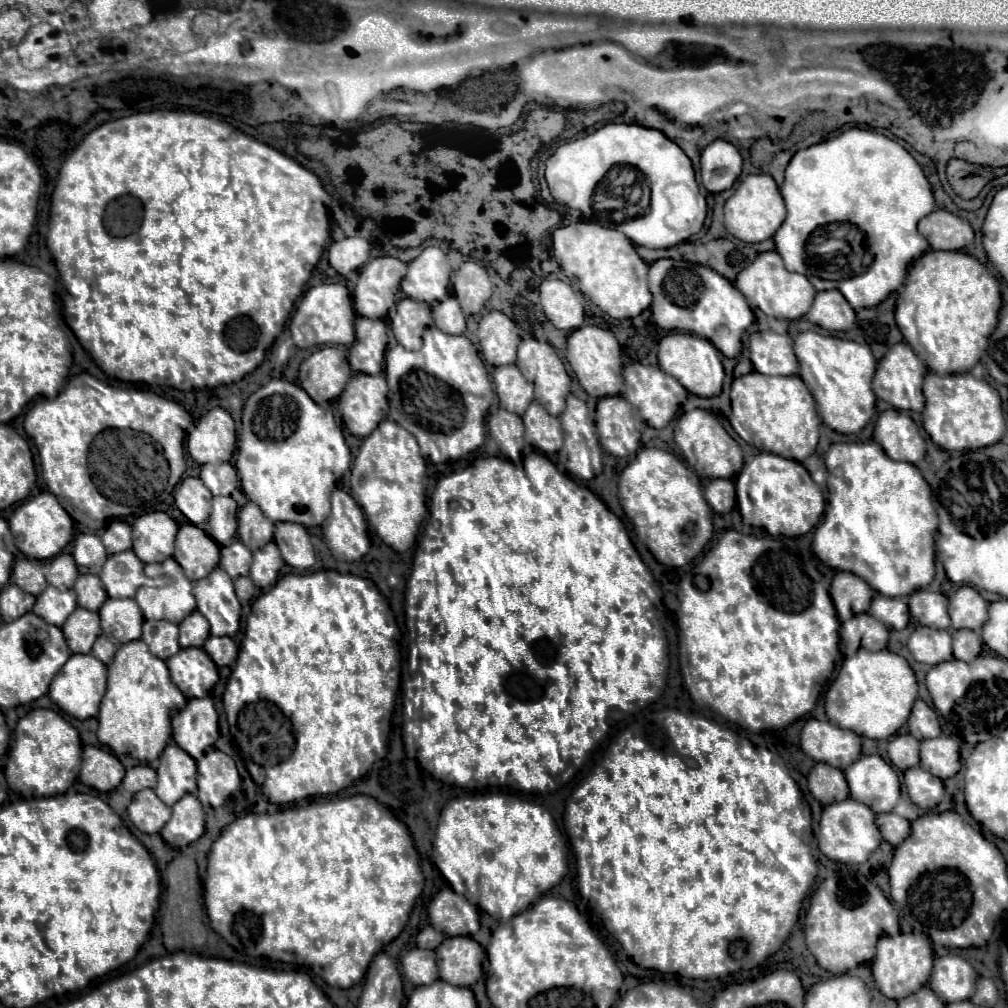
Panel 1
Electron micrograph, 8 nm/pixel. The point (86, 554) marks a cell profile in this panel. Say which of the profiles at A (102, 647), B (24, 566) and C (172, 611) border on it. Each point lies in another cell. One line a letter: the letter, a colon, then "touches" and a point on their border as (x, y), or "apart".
A: apart
B: apart
C: apart

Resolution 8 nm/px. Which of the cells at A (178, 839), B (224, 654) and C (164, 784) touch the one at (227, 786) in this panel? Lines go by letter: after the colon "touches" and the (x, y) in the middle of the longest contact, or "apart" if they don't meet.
A: touches (200, 802)
B: apart
C: touches (196, 777)

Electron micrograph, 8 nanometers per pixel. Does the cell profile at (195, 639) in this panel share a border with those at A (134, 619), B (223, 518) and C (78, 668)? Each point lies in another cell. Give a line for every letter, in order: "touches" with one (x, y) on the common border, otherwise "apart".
A: apart
B: apart
C: apart

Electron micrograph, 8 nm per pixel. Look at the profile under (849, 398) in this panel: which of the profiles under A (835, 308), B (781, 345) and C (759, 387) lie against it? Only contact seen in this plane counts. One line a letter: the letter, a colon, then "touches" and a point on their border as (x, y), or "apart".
A: touches (830, 332)
B: touches (797, 361)
C: touches (814, 400)

